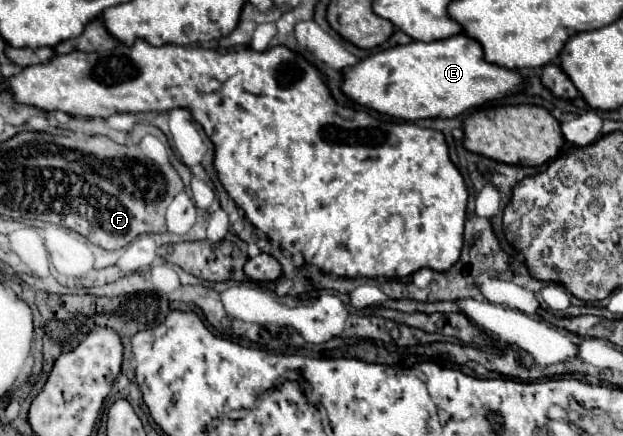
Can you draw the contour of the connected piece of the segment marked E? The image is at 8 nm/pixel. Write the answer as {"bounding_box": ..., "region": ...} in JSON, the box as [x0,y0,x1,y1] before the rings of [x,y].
{"bounding_box":[341,33,523,121],"region":[[[463,33],[447,37],[447,39],[431,41],[431,43],[411,41],[409,45],[397,45],[397,47],[373,53],[351,67],[345,67],[341,73],[343,73],[341,91],[353,103],[373,109],[381,115],[403,119],[403,121],[417,121],[417,119],[429,119],[429,117],[441,117],[441,119],[457,117],[465,111],[481,107],[483,103],[491,99],[501,99],[503,95],[517,91],[523,83],[523,77],[519,73],[487,63],[483,59],[481,45]]]}

